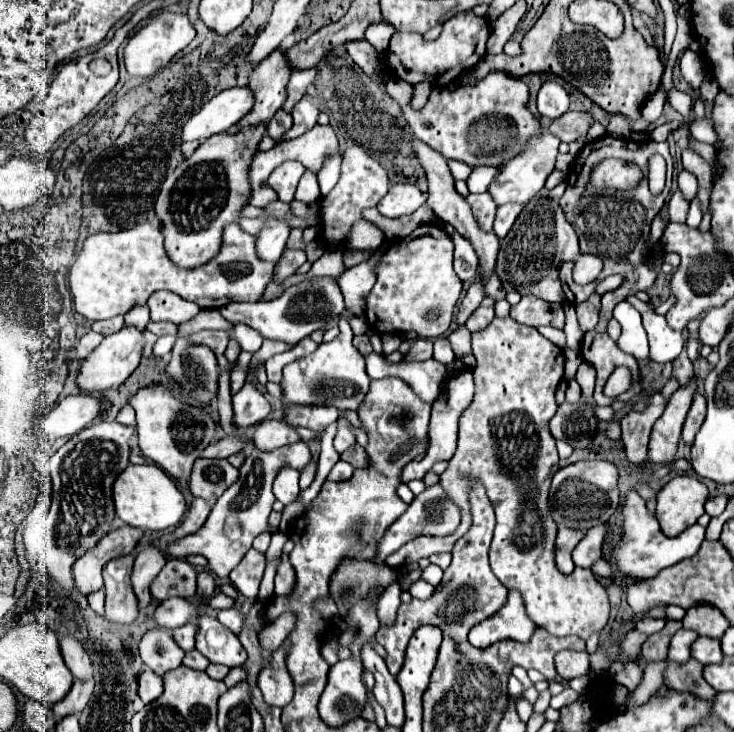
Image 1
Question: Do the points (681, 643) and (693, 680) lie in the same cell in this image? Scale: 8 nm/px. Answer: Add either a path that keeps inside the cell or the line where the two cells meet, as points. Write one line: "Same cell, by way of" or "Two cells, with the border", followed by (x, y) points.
Two cells, with the border (668, 659), (671, 659), (674, 663), (687, 663), (691, 657)

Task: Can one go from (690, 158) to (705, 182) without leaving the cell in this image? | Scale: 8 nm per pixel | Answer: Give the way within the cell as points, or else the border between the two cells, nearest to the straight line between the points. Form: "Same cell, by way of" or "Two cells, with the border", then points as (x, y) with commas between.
Same cell, by way of (703, 170)

